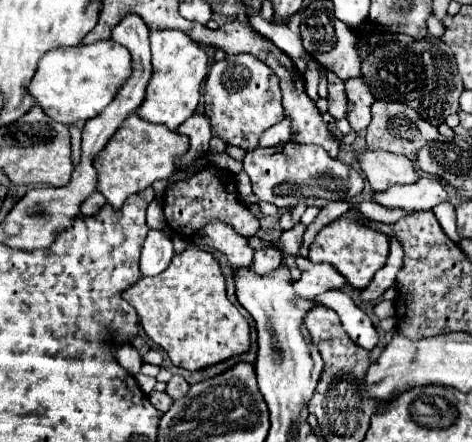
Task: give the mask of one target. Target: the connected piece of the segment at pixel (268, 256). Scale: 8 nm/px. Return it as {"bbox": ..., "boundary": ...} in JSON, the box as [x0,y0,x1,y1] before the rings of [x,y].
{"bbox":[252,245,282,273],"boundary":[[[274,245],[260,247],[260,249],[254,251],[254,263],[252,263],[252,267],[254,267],[256,273],[270,273],[280,263],[282,263],[282,253]]]}

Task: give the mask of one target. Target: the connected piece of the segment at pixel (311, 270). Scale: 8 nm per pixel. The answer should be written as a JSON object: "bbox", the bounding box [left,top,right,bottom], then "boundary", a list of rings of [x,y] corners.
{"bbox":[294,257,346,297],"boundary":[[[298,257],[296,267],[300,269],[302,277],[294,283],[294,289],[302,297],[316,297],[330,289],[342,289],[346,285],[346,279],[332,265],[316,265],[310,259]]]}

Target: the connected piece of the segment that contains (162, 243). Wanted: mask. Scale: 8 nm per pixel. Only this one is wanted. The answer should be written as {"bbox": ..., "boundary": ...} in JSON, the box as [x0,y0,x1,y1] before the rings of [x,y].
{"bbox":[140,229,174,277],"boundary":[[[152,229],[144,241],[142,255],[140,255],[140,273],[144,277],[154,277],[162,273],[174,257],[172,239],[166,237],[162,231]]]}

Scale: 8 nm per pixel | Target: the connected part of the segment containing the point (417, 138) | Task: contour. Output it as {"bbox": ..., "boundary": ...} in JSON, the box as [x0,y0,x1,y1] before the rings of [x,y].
{"bbox":[366,99,438,157],"boundary":[[[382,99],[374,101],[372,121],[366,127],[366,143],[370,149],[384,149],[396,155],[414,157],[420,147],[434,139],[438,139],[438,129],[432,127],[426,119],[420,119],[412,107],[404,107],[404,103],[384,103]]]}

